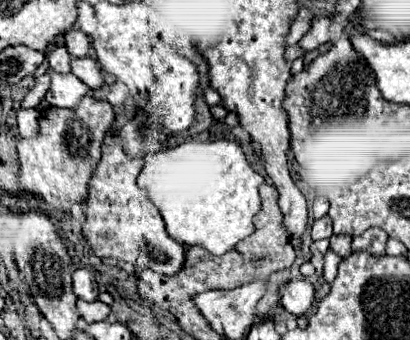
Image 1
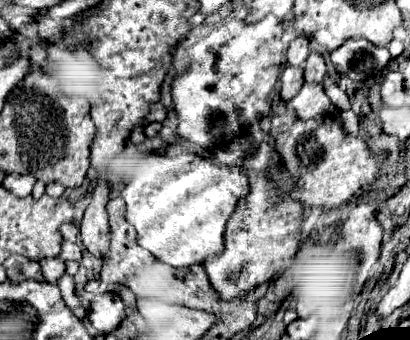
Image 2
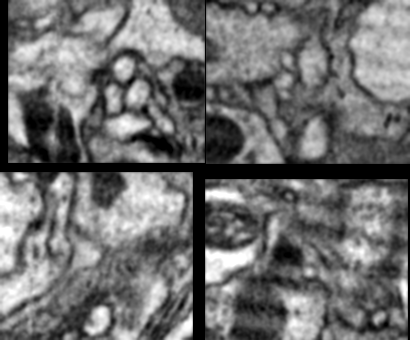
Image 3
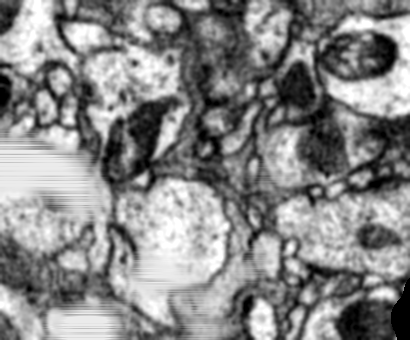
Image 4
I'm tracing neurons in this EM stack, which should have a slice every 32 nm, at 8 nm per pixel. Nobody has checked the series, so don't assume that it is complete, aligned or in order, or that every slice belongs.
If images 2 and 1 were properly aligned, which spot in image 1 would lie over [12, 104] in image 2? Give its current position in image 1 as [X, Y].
[365, 83]

